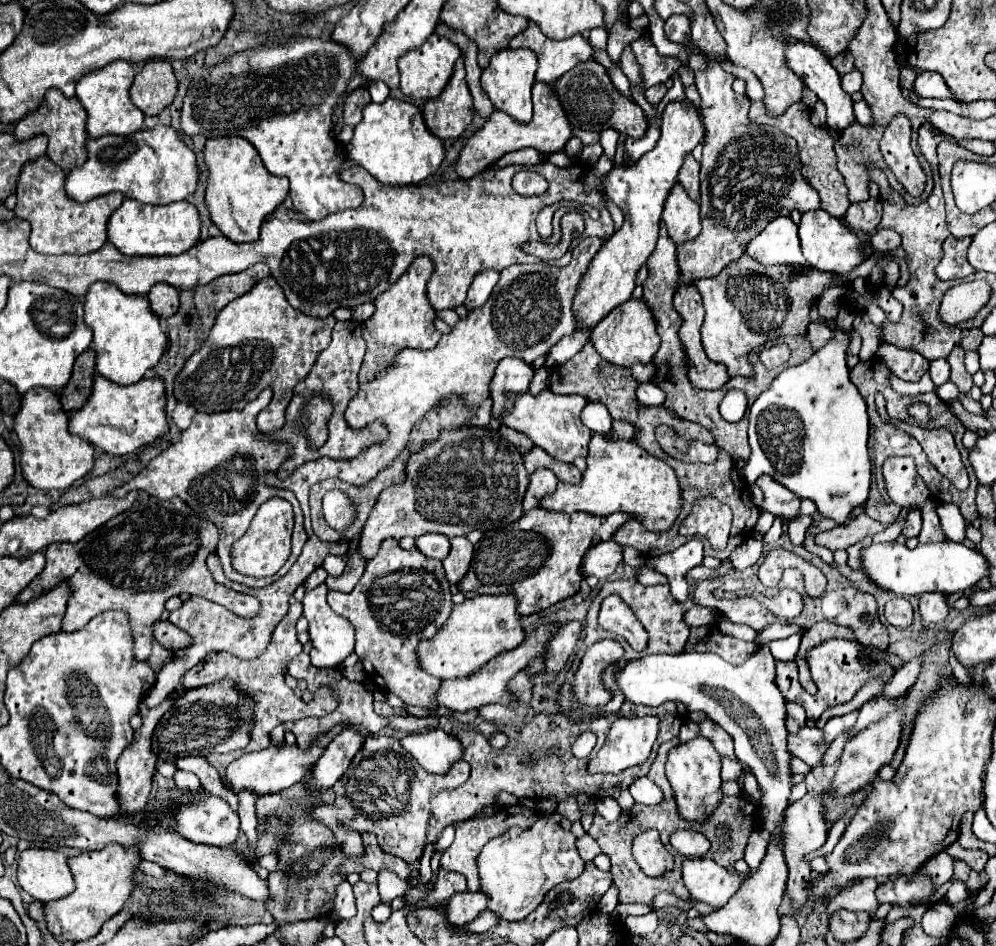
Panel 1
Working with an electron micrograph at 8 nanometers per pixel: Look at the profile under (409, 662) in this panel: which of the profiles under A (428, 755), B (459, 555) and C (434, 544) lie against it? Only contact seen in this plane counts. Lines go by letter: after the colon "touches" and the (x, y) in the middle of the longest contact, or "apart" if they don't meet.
A: apart
B: touches (444, 572)
C: touches (427, 555)

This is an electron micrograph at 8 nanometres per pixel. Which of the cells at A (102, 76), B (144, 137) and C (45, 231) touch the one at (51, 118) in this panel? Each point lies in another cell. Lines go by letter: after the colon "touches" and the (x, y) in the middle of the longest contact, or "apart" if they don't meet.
A: touches (86, 114)
B: touches (85, 153)
C: touches (50, 159)

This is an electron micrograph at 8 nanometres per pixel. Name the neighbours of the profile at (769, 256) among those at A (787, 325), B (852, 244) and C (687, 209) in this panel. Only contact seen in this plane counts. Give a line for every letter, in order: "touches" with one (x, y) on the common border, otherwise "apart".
A: touches (766, 264)
B: touches (800, 246)
C: apart

